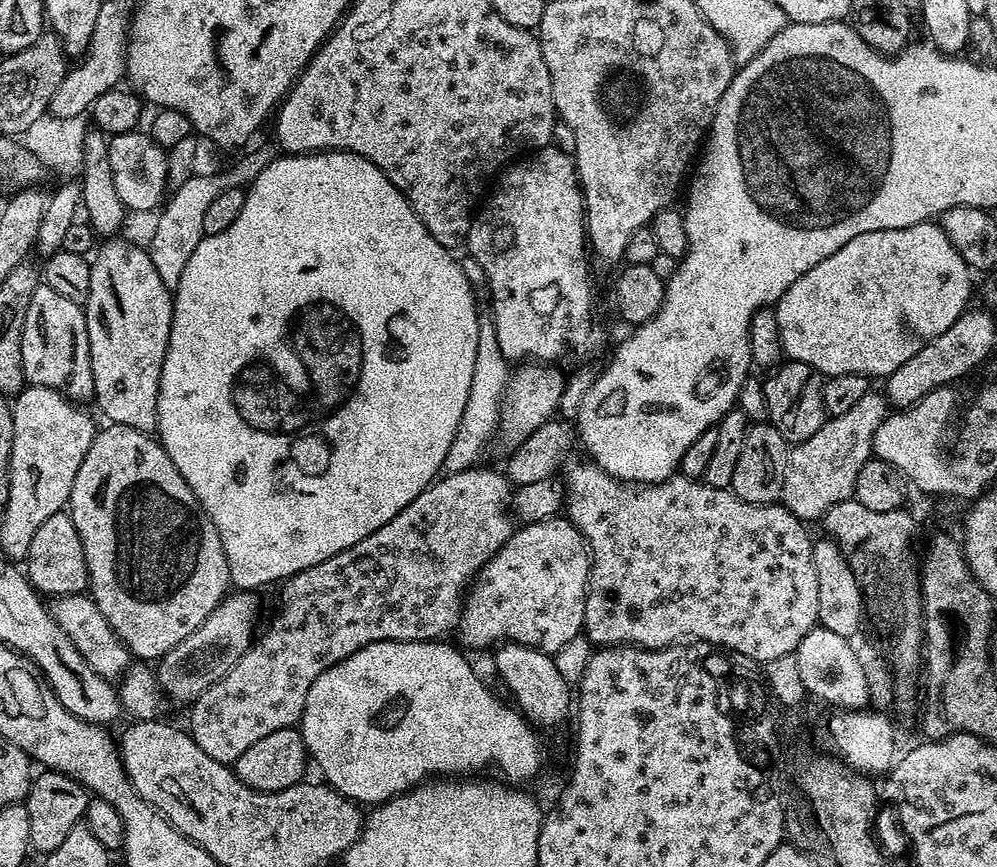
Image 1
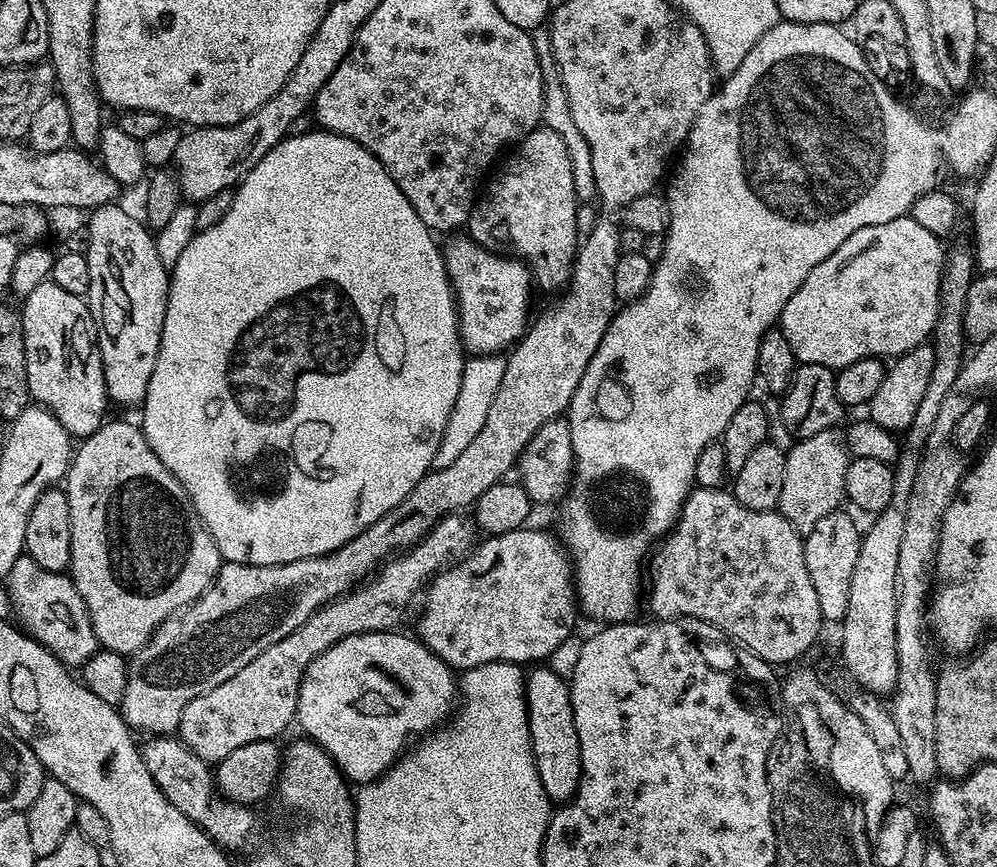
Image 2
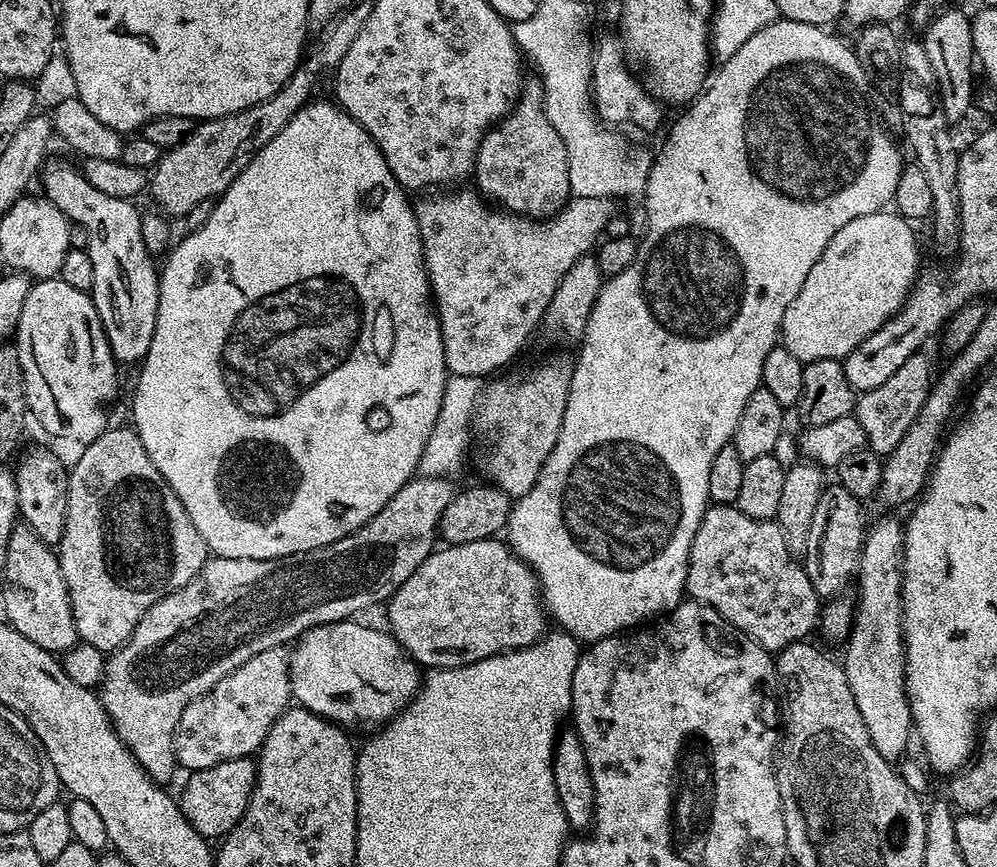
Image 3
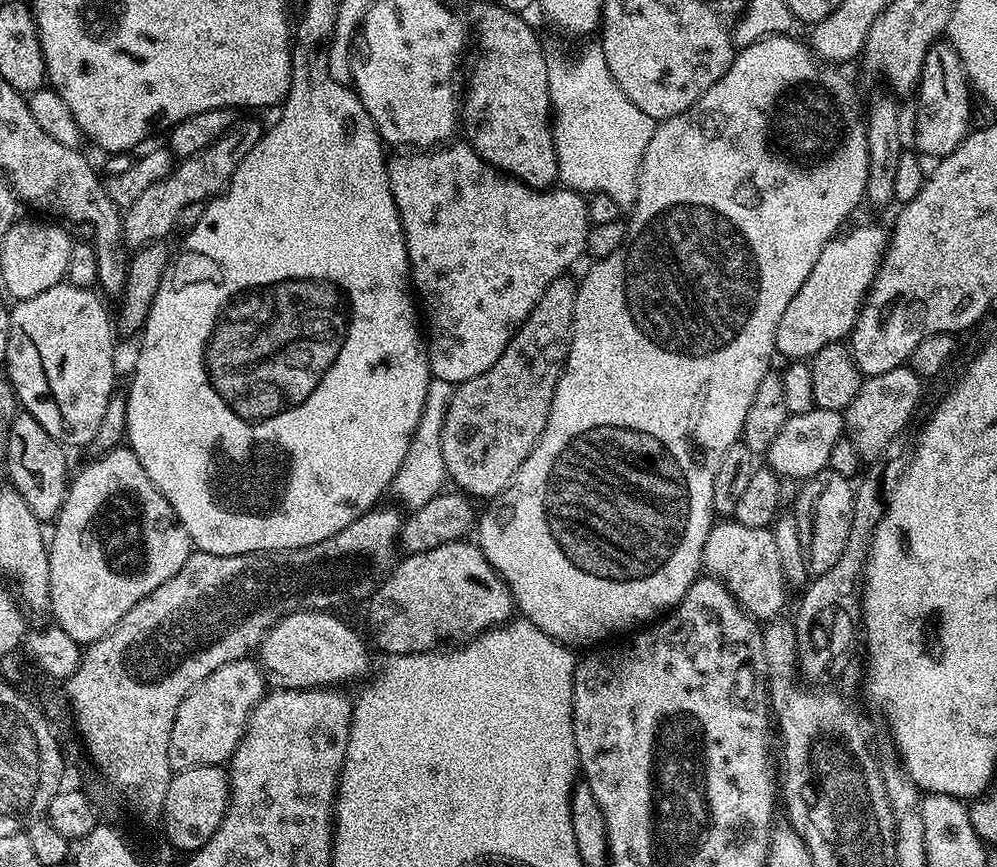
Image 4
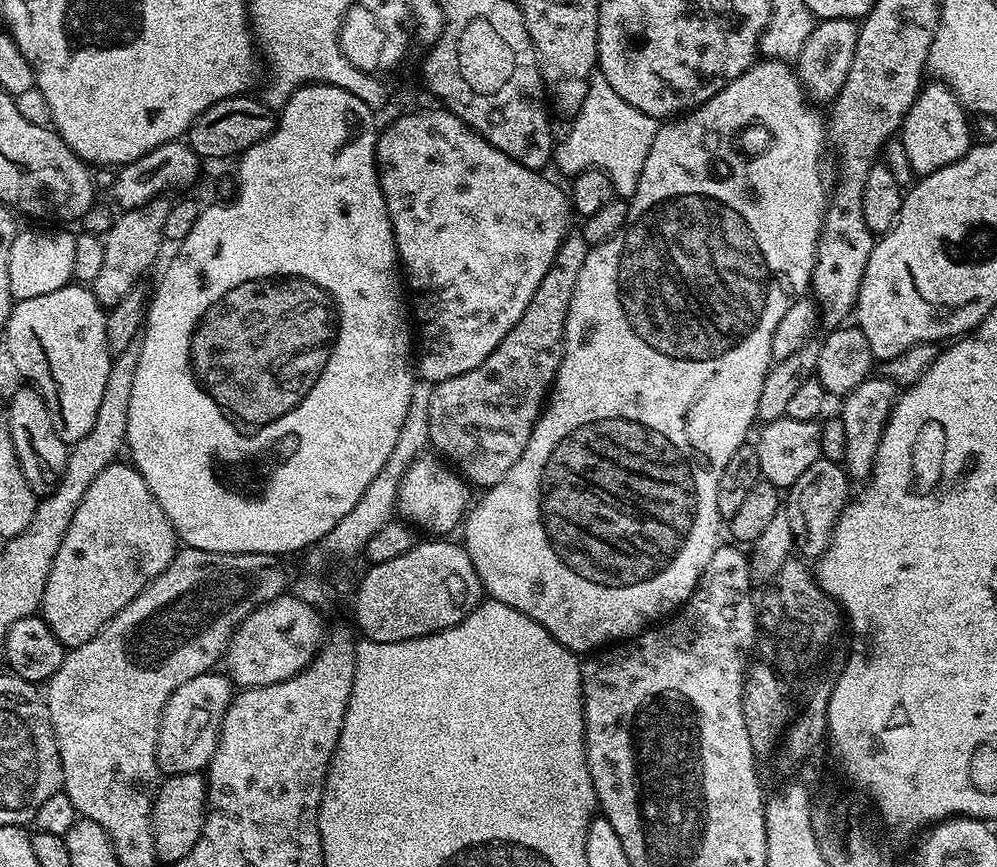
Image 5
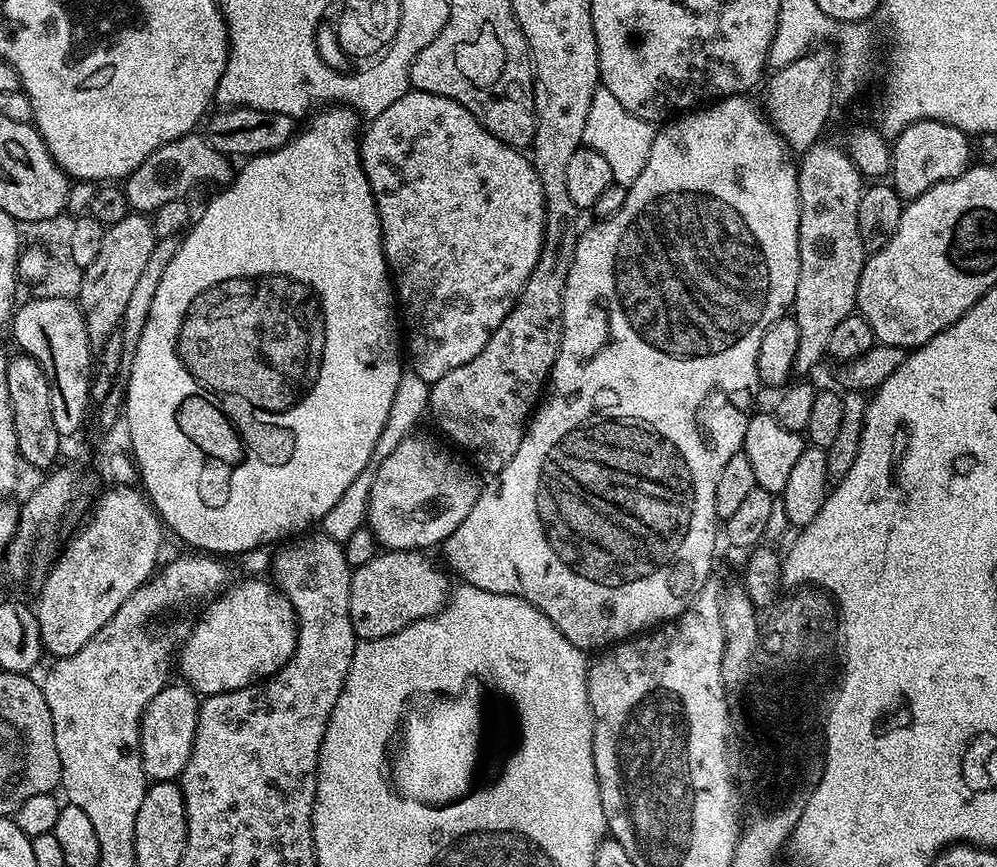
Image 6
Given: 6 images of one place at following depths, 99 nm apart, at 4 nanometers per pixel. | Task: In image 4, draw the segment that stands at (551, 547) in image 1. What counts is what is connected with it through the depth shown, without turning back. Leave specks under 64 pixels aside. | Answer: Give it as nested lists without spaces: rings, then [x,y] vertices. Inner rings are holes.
[[[463,538],[424,553],[405,555],[380,581],[367,604],[369,603],[368,628],[372,631],[377,646],[381,648],[381,653],[397,656],[430,652],[441,646],[459,646],[488,629],[498,628],[513,619],[514,605],[506,582],[494,570],[486,554],[482,554],[479,543],[467,542]]]

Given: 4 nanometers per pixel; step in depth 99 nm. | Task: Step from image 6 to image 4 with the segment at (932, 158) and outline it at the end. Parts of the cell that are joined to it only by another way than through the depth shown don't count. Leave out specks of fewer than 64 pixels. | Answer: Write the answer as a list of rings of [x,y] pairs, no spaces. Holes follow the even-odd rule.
[[[937,42],[930,46],[926,62],[922,66],[919,92],[920,113],[916,116],[915,151],[925,157],[932,156],[931,158],[949,156],[968,137],[973,127],[968,75],[958,50],[950,42]]]

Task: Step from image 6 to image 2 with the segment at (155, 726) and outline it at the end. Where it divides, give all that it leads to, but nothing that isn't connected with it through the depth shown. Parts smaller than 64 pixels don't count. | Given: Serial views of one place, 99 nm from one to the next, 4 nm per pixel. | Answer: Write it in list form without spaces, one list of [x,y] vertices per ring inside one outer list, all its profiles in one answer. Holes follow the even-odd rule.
[[[464,514],[441,516],[439,522],[407,552],[401,552],[385,560],[375,575],[344,596],[324,605],[306,623],[298,626],[298,630],[294,630],[290,634],[286,634],[286,638],[274,642],[274,646],[262,650],[262,654],[258,654],[258,658],[254,658],[254,662],[246,662],[246,666],[242,666],[242,670],[238,670],[238,674],[234,674],[234,678],[226,678],[226,682],[214,686],[214,690],[191,700],[182,710],[178,739],[191,752],[198,754],[198,758],[205,760],[209,766],[219,764],[222,758],[226,758],[226,754],[238,750],[238,746],[250,746],[250,742],[258,742],[259,740],[276,740],[279,737],[279,732],[286,731],[288,723],[291,725],[295,721],[300,680],[312,659],[325,652],[330,646],[334,646],[334,642],[338,642],[343,636],[362,634],[363,632],[391,632],[399,629],[400,623],[407,618],[412,603],[415,600],[417,603],[418,597],[423,593],[428,581],[437,572],[442,572],[444,569],[452,567],[456,561],[463,560],[476,547],[477,543],[478,528],[469,517],[467,520]]]

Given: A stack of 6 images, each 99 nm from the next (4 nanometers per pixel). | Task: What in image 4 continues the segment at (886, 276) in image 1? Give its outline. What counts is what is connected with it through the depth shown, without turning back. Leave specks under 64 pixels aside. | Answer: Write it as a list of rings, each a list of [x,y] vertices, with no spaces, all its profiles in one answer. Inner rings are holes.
[[[860,224],[851,228],[833,236],[822,254],[818,254],[818,262],[814,262],[810,278],[802,282],[802,290],[790,298],[790,306],[786,306],[782,313],[782,322],[778,322],[776,331],[776,352],[789,356],[789,361],[807,361],[816,356],[822,346],[839,344],[851,337],[890,239],[889,233],[885,229],[883,232],[876,224]]]

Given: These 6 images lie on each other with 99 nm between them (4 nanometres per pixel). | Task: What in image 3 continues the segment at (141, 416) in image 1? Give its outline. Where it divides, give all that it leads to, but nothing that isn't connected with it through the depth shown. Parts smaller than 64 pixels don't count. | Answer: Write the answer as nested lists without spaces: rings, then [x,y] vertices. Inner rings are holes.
[[[49,159],[42,169],[43,195],[64,212],[72,224],[86,230],[87,250],[90,262],[94,262],[94,286],[90,295],[98,310],[112,357],[120,366],[139,365],[150,350],[150,338],[154,338],[160,293],[157,261],[142,242],[139,225],[141,209],[136,209],[132,200],[110,198],[110,194],[102,194],[102,190],[90,186],[77,165],[75,168],[60,159]]]

